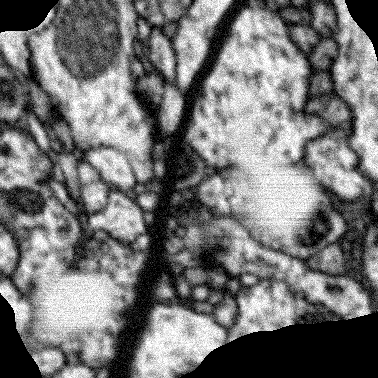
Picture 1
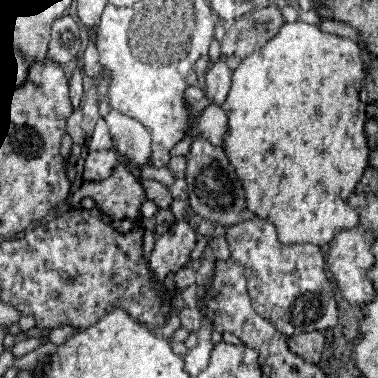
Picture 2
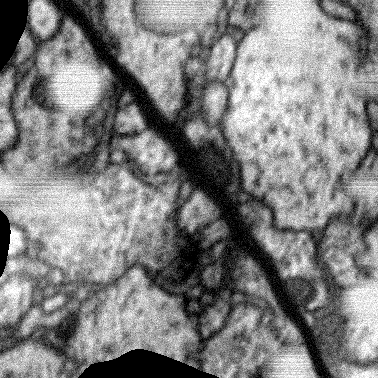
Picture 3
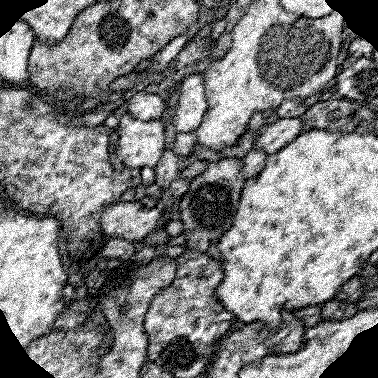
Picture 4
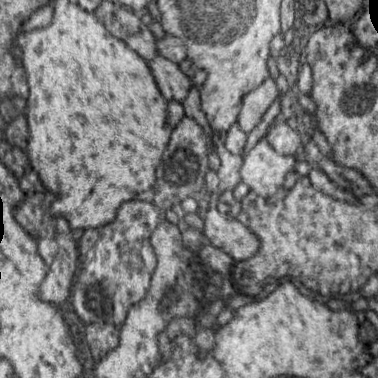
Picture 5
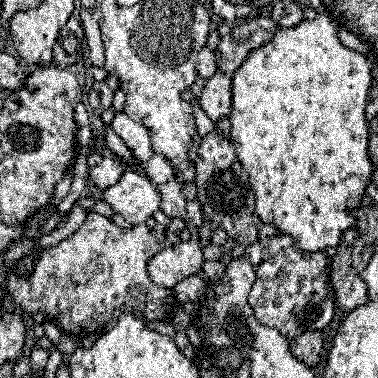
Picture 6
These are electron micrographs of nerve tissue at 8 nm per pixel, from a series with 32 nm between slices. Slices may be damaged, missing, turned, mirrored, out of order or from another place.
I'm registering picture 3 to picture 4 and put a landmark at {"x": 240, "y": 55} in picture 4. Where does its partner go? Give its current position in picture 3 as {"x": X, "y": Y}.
{"x": 130, "y": 36}

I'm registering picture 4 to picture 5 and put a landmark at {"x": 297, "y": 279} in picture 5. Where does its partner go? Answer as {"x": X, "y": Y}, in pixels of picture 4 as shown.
{"x": 50, "y": 212}

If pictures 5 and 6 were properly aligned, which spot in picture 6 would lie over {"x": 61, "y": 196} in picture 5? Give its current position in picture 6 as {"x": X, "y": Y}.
{"x": 346, "y": 211}

